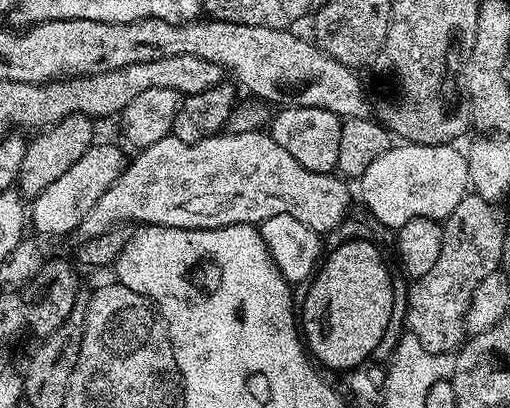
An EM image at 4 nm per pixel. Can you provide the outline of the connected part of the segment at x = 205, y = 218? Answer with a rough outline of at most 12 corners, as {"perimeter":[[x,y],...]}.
{"perimeter":[[257,128],[143,147],[77,226],[327,236],[348,186]]}

